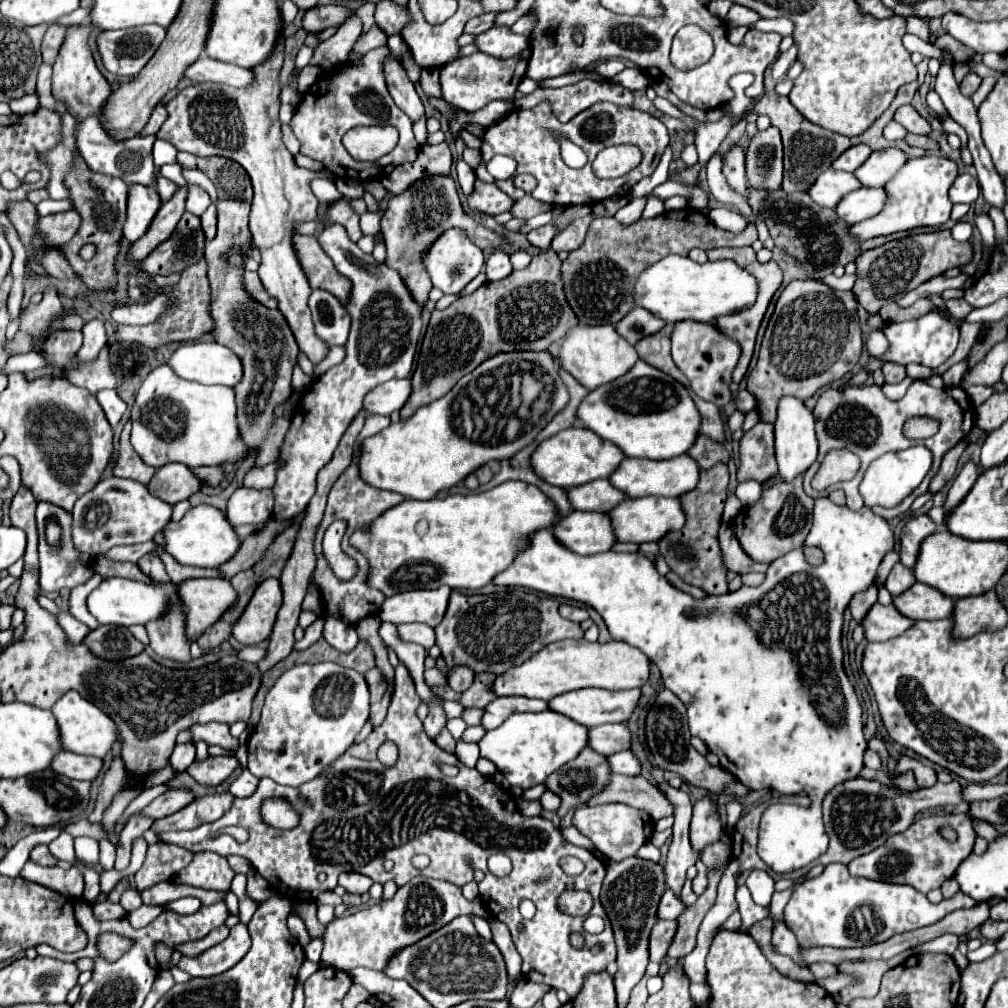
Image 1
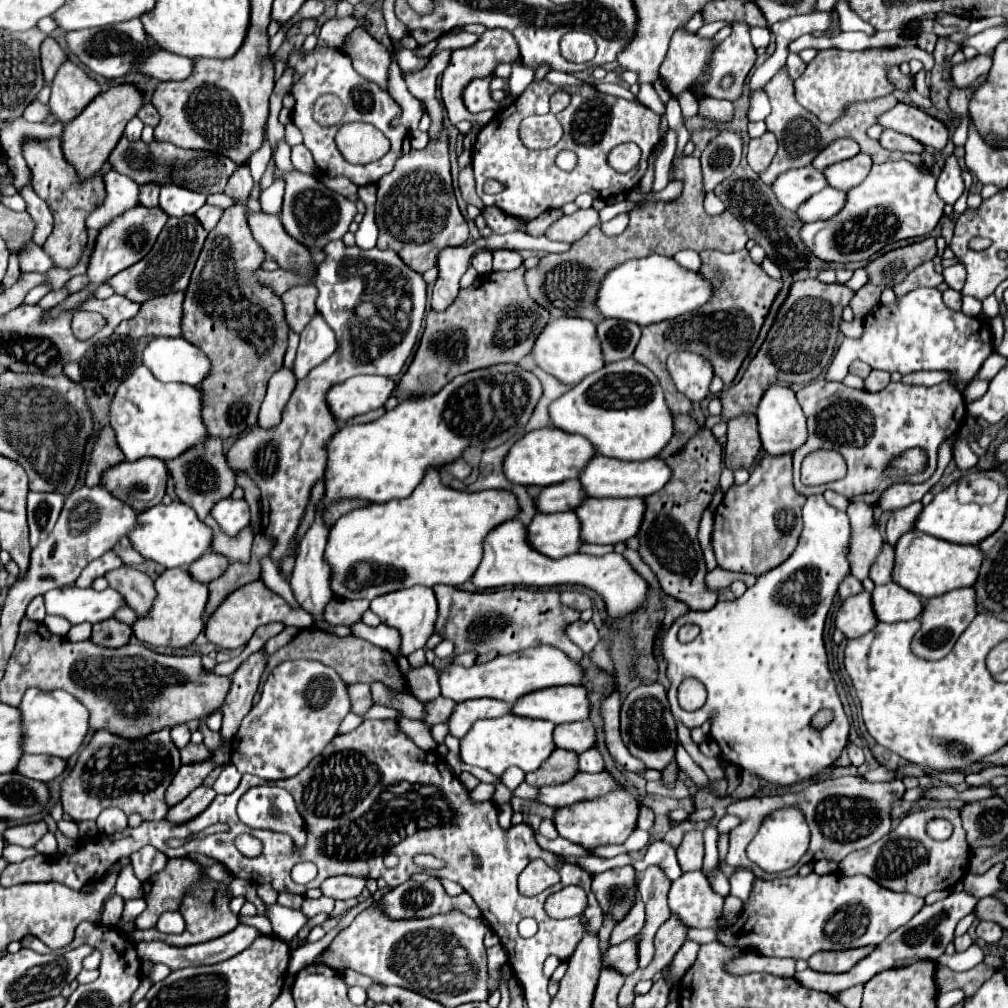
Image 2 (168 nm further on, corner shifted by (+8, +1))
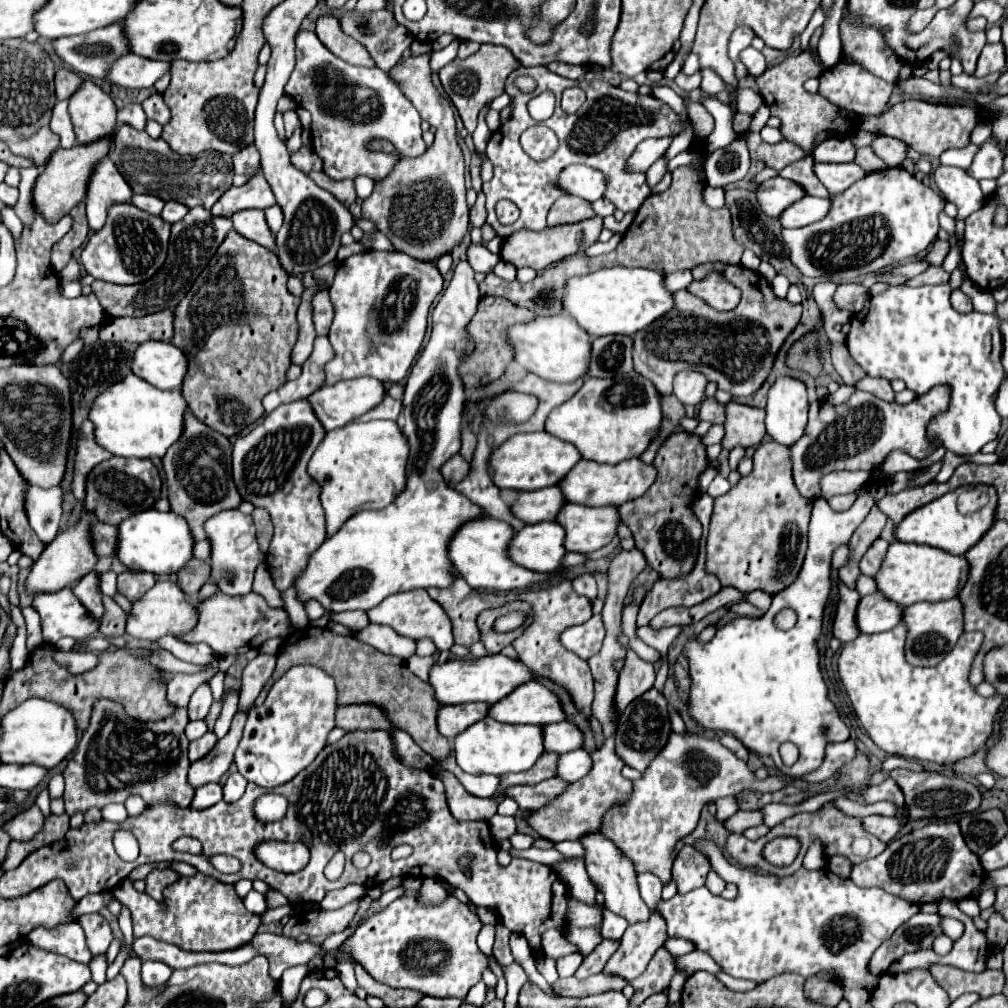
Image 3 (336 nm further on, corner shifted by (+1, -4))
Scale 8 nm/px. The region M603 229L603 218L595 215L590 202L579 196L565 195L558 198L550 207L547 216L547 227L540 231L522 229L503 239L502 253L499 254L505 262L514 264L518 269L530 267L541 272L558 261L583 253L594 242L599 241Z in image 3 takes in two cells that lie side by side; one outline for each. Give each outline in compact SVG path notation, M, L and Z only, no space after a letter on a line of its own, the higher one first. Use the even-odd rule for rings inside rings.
M565 195L558 198L550 207L547 216L547 227L560 226L561 224L574 224L595 216L590 202L579 196Z
M595 215L587 220L575 222L574 224L561 224L555 227L546 227L540 231L522 229L503 239L502 253L499 254L505 262L514 264L518 269L530 267L541 272L558 261L577 254L583 253L594 242L599 241L600 233L603 229L603 218Z

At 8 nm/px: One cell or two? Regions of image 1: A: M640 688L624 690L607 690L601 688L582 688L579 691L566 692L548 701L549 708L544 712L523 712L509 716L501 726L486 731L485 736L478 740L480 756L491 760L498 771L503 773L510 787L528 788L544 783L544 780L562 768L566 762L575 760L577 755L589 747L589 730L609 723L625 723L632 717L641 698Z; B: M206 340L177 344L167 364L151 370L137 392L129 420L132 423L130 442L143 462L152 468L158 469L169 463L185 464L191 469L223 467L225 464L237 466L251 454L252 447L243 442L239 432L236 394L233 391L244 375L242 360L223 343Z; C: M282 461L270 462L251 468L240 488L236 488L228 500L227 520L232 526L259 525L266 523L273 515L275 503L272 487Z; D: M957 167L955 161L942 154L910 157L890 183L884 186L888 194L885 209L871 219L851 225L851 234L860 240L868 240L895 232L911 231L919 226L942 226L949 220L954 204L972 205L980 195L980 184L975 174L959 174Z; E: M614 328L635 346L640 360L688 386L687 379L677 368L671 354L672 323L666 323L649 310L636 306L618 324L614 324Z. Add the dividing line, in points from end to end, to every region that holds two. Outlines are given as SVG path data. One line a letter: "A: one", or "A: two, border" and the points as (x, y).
A: two, border (549, 707), (551, 710), (571, 717), (589, 728)
B: two, border (167, 363), (178, 375), (185, 379), (204, 384), (222, 384), (232, 388)
C: two, border (242, 486), (255, 488), (269, 487), (271, 489)
D: two, border (960, 174), (947, 192), (953, 204)
E: two, border (666, 324), (654, 333), (641, 337), (634, 345)

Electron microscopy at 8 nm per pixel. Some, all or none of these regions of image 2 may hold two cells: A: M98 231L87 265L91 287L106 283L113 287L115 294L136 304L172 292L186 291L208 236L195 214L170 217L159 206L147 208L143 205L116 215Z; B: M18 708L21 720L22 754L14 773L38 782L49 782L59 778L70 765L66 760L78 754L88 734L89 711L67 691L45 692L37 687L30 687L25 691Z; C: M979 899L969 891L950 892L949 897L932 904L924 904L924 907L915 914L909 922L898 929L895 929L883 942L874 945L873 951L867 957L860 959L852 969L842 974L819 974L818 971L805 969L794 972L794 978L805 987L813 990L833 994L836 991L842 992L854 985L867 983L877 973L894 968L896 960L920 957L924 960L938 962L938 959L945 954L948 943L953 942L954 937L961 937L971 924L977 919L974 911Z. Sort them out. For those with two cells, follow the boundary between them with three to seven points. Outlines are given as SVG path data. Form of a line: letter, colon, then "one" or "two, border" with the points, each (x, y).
A: two, border (169, 216), (152, 244), (150, 251), (140, 260), (110, 276), (104, 282)
B: two, border (22, 754), (50, 754), (65, 760)
C: two, border (973, 910), (954, 927), (952, 932), (954, 936)

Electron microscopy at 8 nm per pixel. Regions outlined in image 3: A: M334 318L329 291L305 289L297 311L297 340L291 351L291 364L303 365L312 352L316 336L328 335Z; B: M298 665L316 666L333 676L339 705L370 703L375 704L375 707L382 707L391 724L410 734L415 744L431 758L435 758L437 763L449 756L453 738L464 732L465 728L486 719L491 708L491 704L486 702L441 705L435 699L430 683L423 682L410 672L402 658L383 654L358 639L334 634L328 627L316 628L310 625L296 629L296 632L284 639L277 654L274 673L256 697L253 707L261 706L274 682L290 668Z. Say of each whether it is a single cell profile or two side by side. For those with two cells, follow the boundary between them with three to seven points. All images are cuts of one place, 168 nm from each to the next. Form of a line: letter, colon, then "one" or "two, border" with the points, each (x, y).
A: two, border (318, 289), (309, 299), (311, 322), (316, 335)
B: two, border (441, 705), (437, 712), (437, 729), (451, 742)

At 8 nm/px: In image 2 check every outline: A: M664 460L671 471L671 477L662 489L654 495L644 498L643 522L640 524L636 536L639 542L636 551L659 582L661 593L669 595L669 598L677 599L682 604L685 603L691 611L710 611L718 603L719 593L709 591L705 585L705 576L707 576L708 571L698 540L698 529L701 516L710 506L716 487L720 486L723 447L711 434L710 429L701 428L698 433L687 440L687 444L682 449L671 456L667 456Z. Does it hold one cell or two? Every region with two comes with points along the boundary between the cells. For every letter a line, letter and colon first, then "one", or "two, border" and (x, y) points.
A: one

